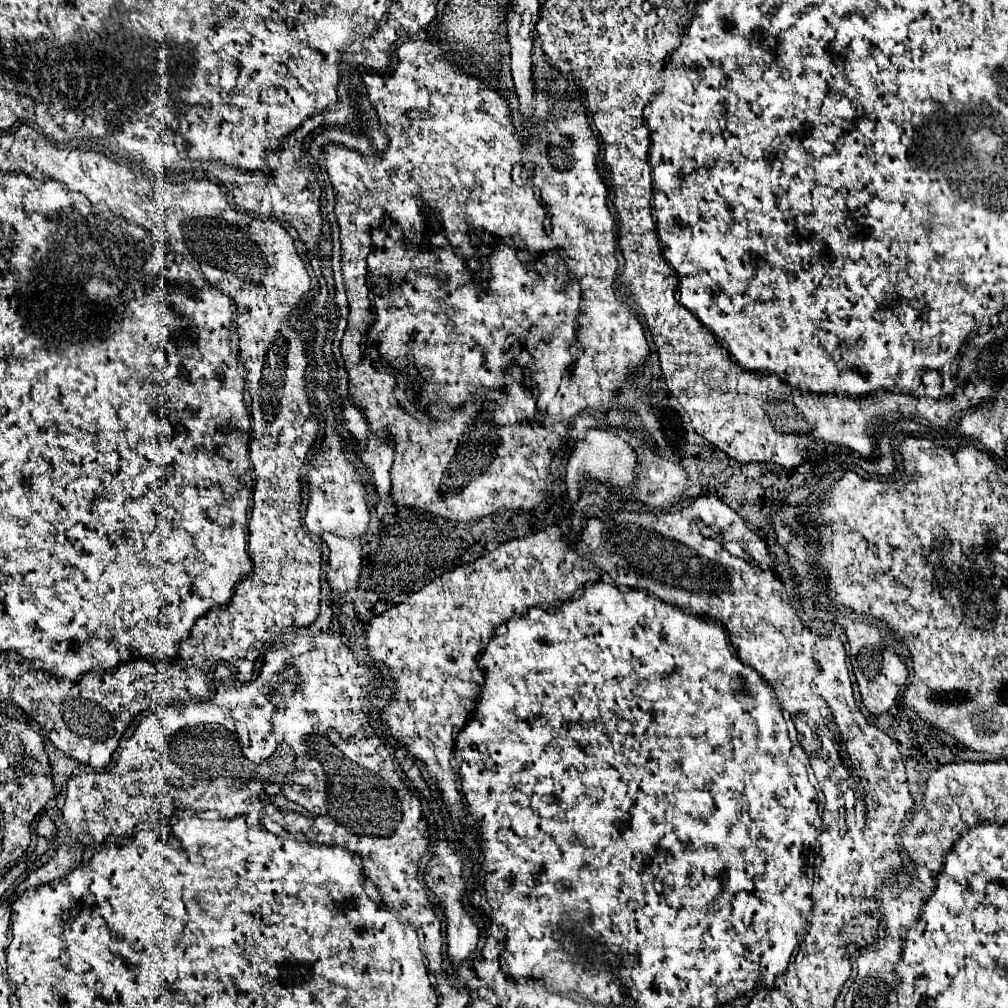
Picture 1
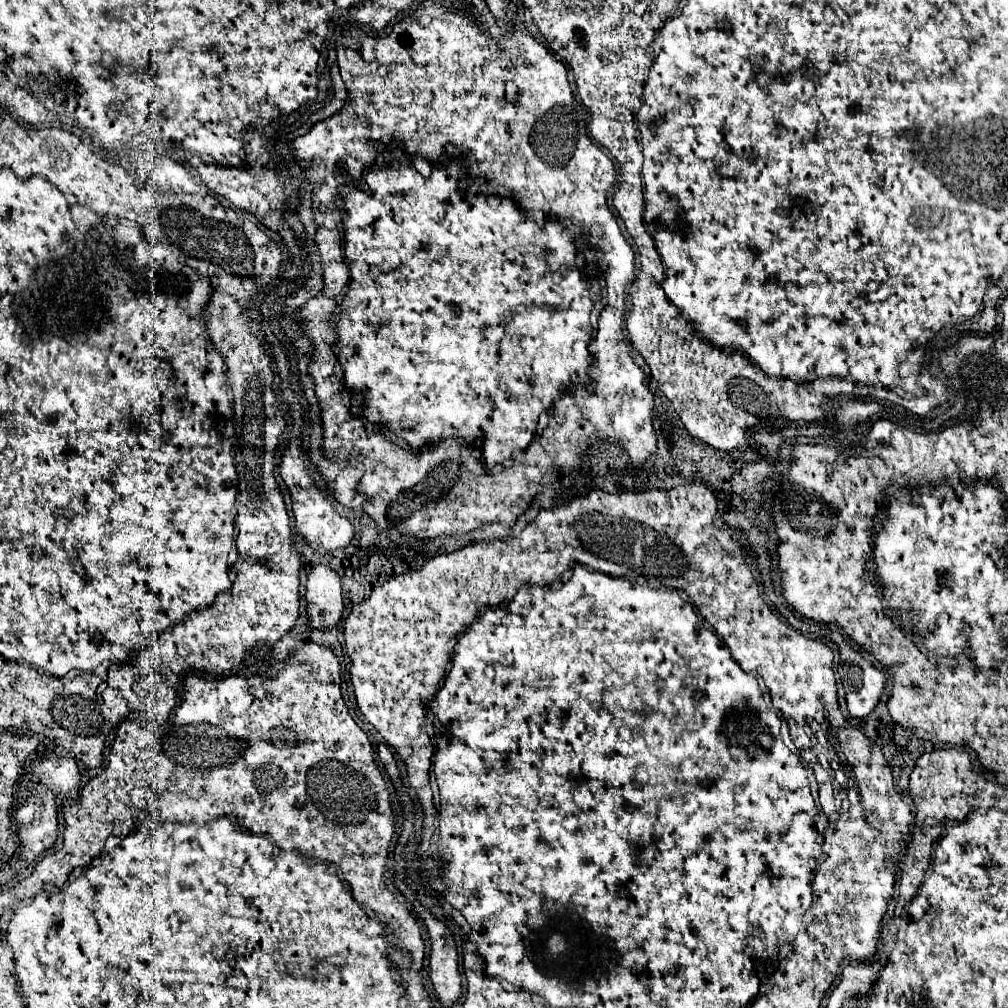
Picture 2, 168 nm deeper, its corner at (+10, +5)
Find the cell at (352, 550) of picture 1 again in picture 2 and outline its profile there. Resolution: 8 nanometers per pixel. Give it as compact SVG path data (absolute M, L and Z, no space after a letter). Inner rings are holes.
M318 564L308 574L306 616L312 630L330 630L342 618L342 588L338 574L328 564Z

